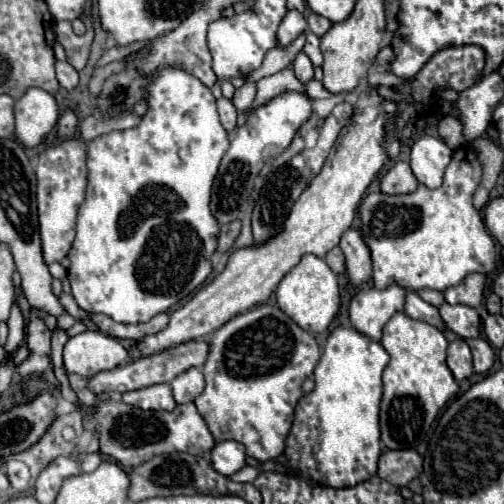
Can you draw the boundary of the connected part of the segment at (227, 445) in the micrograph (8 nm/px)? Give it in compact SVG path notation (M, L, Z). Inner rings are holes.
M236 440L218 442L212 450L212 466L216 472L230 476L246 466L246 448Z

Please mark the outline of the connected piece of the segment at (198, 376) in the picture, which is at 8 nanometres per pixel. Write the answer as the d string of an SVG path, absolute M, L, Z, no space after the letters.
M190 368L182 374L178 374L172 382L172 392L174 392L174 400L178 404L188 404L188 402L194 402L202 390L204 390L204 376L198 368Z

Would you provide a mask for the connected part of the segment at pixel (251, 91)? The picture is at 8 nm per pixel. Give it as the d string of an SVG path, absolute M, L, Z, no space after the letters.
M246 82L242 88L238 88L238 90L236 90L232 104L236 106L236 110L238 110L238 112L248 110L248 108L252 106L254 96L256 96L256 84L248 84L248 82Z

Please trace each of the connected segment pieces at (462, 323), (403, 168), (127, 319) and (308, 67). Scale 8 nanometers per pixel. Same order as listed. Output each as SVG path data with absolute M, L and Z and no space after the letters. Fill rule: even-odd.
M444 302L440 306L442 320L446 322L448 330L454 332L460 338L478 338L480 334L480 316L474 308L462 306L462 304L448 304Z
M396 162L382 178L380 190L384 194L410 194L418 188L418 180L410 170L408 162Z
M178 66L156 68L148 76L144 100L148 104L148 110L142 116L138 126L128 128L128 130L114 130L114 132L102 134L102 136L88 142L88 170L90 170L88 190L86 190L86 200L78 210L76 238L74 238L72 248L68 252L68 258L70 258L68 280L70 280L72 296L74 296L76 304L86 312L102 312L102 314L110 316L112 320L124 322L124 324L148 322L152 316L156 316L160 312L166 312L170 306L174 306L176 302L180 302L182 298L192 294L212 272L210 258L216 252L220 226L216 224L216 220L210 212L210 190L212 190L212 182L214 182L214 176L218 172L220 160L222 160L222 156L224 156L224 152L228 150L228 144L230 144L228 132L222 128L218 112L216 112L216 98L212 96L210 88L206 88L194 74L190 74L190 72L186 72Z
M300 52L300 54L296 56L296 60L292 62L292 70L294 70L296 78L298 78L300 82L304 82L304 84L314 78L314 66L312 66L310 58L308 58L304 52Z

